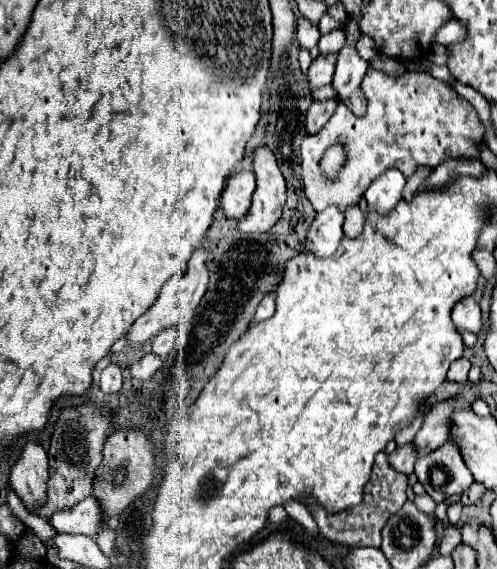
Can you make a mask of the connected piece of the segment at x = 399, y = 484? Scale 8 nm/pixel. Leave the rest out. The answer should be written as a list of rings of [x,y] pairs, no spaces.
[[[380,452],[376,456],[374,468],[372,468],[372,476],[370,482],[364,488],[364,500],[358,506],[352,506],[340,514],[330,514],[324,512],[320,506],[316,506],[316,502],[310,504],[310,512],[320,528],[320,534],[326,540],[344,544],[344,546],[374,546],[380,548],[382,542],[382,528],[386,526],[388,518],[396,512],[402,510],[404,502],[406,502],[406,486],[408,486],[408,478],[406,476],[396,476],[396,472],[392,472],[392,468],[388,468],[388,460],[386,454]]]

